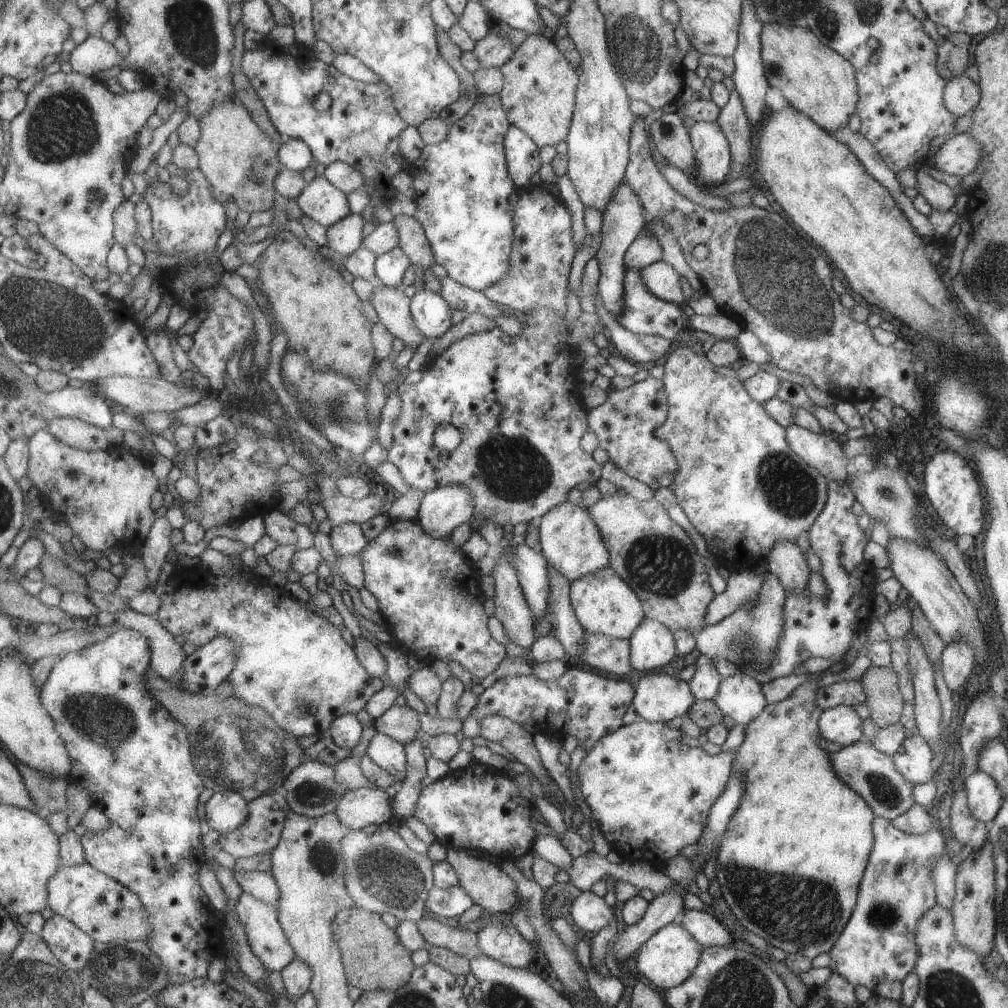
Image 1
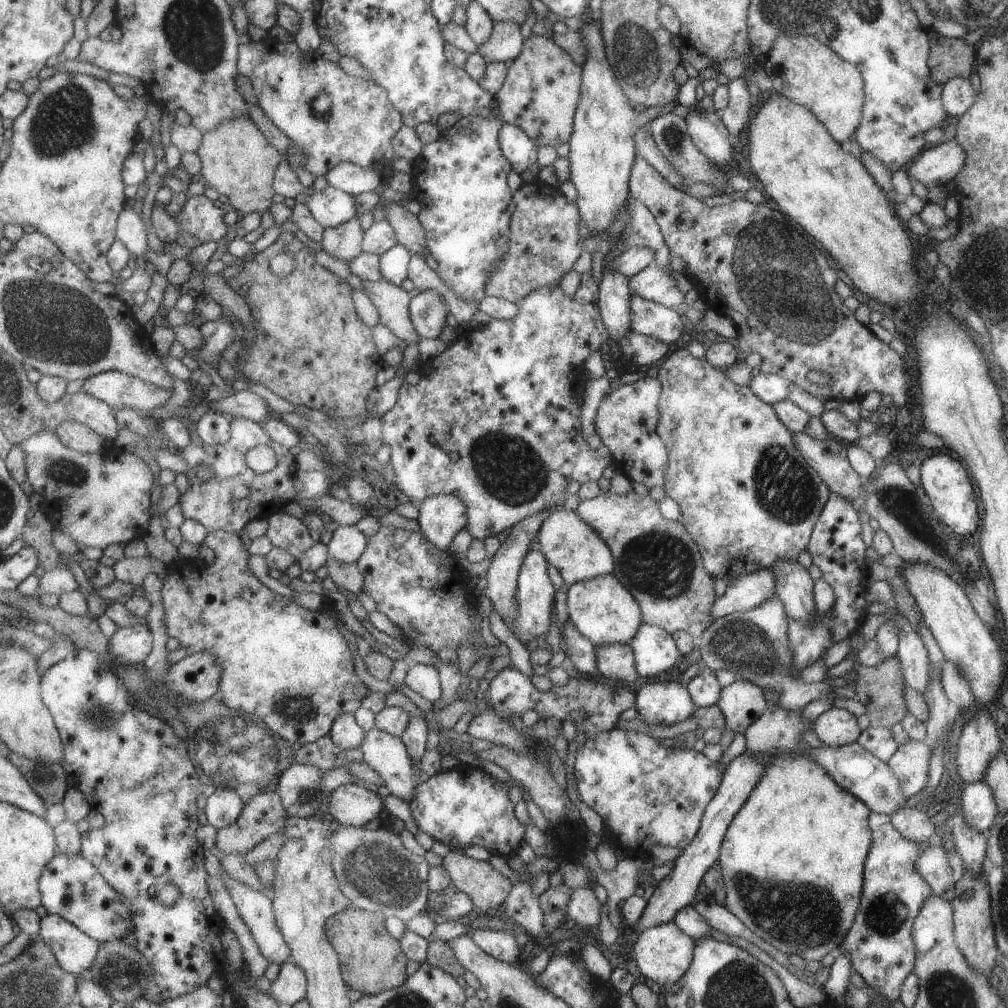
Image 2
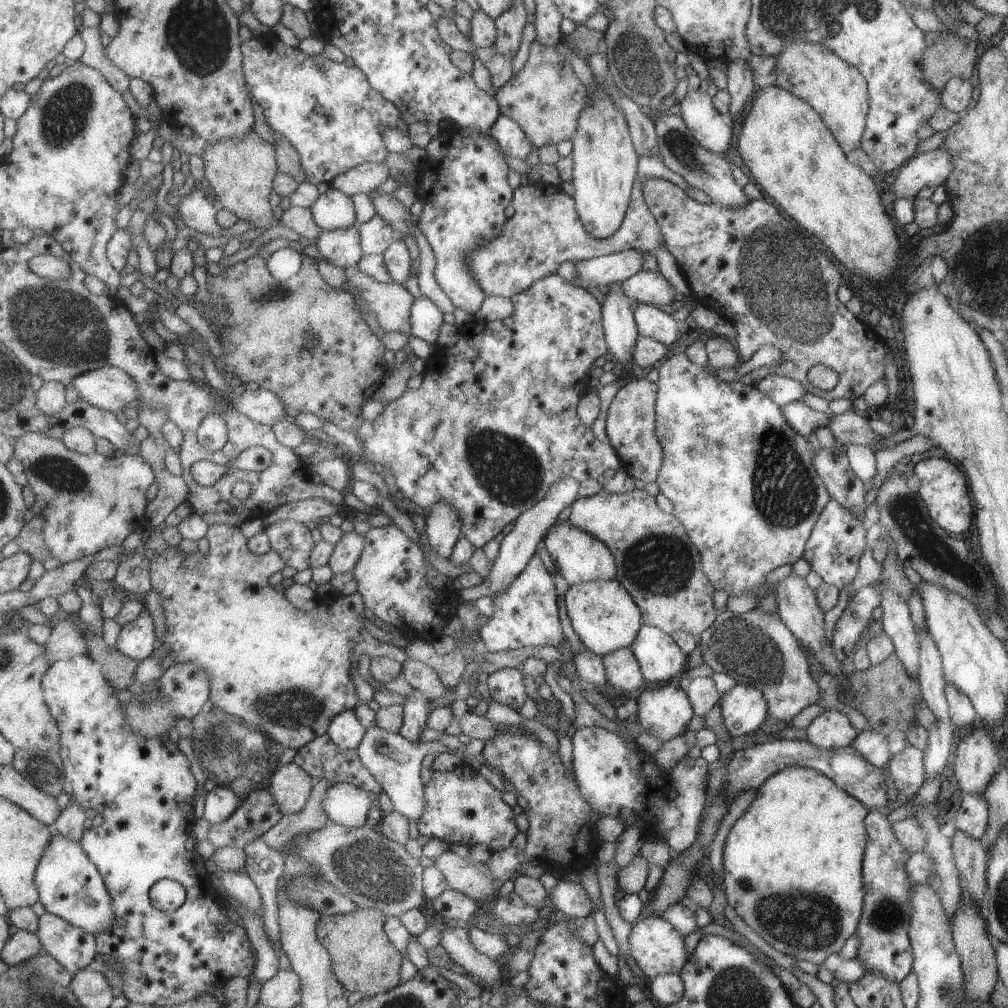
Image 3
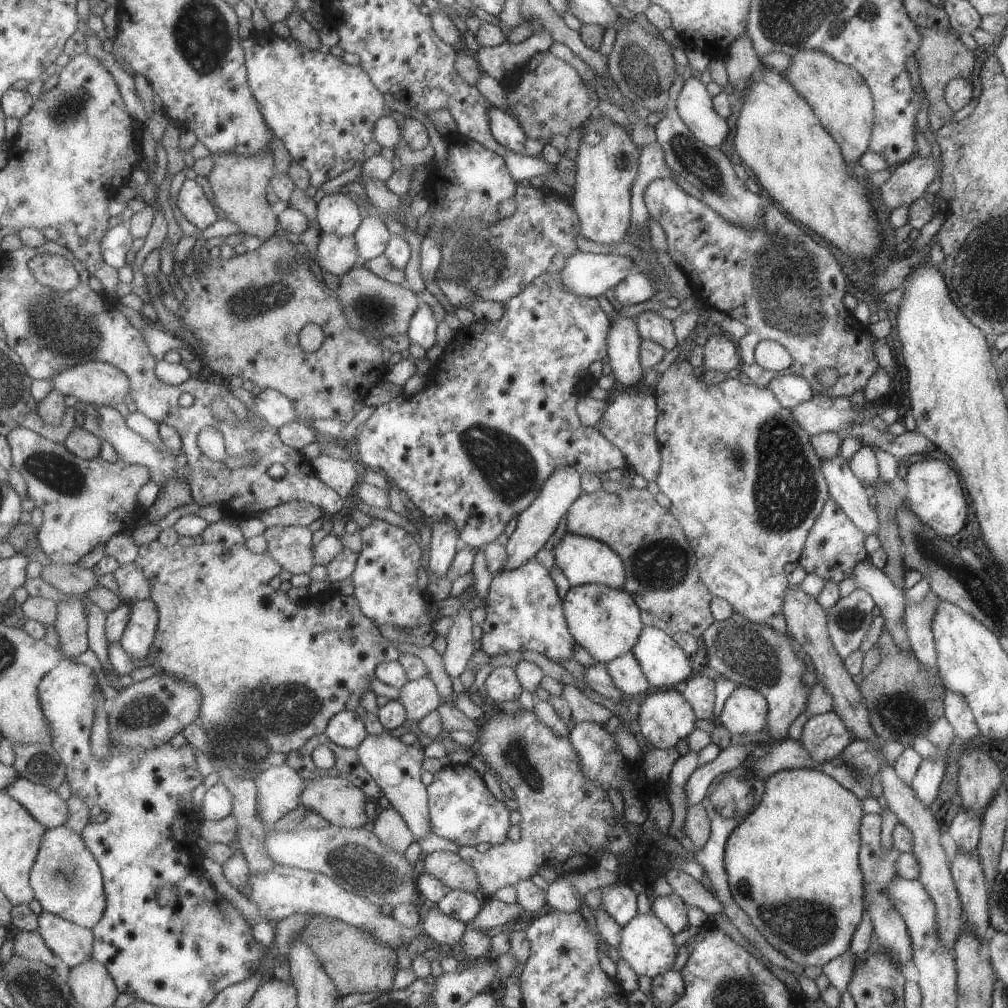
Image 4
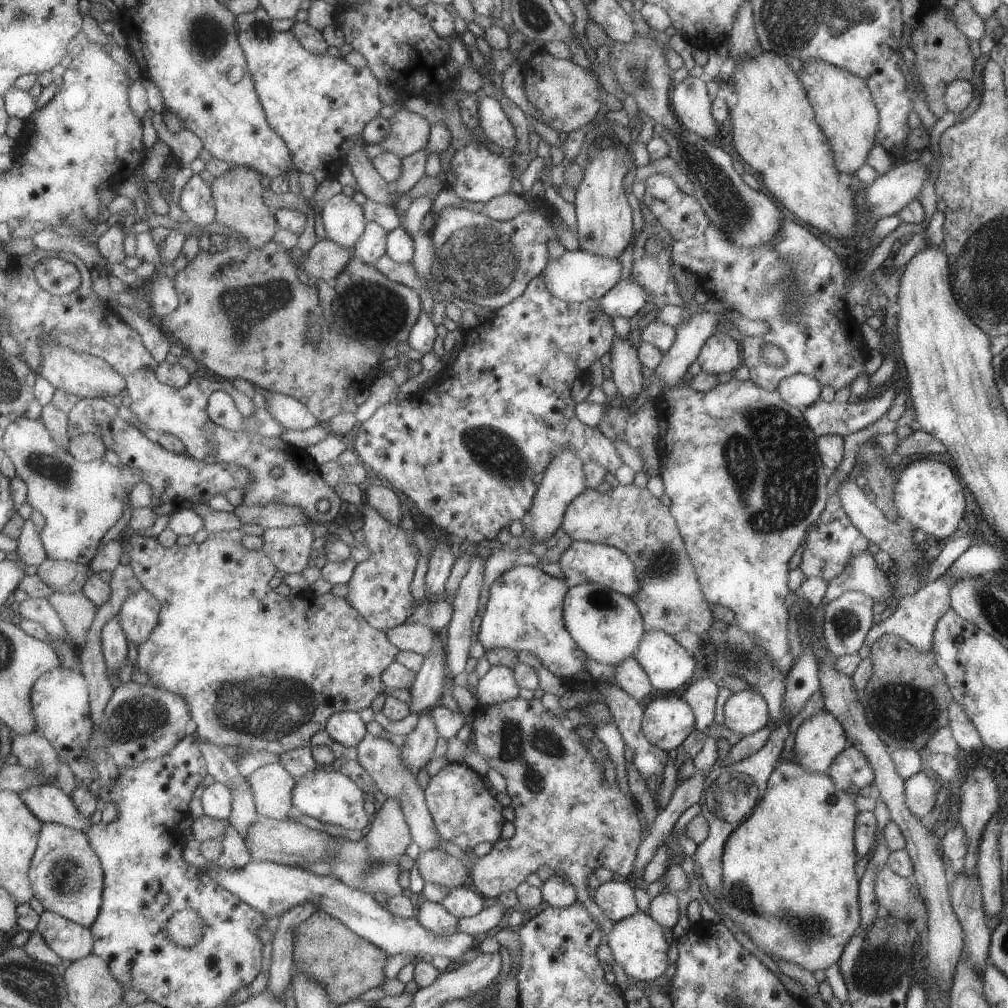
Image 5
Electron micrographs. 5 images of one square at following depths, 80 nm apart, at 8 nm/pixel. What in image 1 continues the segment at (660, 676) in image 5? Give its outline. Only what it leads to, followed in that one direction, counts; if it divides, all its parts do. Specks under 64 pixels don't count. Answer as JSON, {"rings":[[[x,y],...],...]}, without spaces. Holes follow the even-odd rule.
{"rings":[[[644,617],[628,638],[635,675],[656,671],[679,654],[672,632],[656,620]]]}

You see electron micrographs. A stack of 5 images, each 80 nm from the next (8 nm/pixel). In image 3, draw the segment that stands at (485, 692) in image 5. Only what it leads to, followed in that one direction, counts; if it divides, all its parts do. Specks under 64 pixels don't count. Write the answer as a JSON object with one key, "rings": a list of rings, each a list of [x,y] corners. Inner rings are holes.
{"rings":[[[505,667],[487,678],[489,693],[493,700],[515,709],[527,702],[529,692],[525,686],[525,674],[521,669]]]}

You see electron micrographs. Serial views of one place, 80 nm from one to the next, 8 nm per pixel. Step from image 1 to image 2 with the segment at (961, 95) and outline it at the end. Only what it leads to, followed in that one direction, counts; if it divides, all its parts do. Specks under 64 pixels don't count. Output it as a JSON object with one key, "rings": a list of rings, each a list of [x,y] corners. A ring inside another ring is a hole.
{"rings":[[[953,77],[942,84],[940,99],[949,117],[960,117],[975,102],[976,91],[966,78]]]}

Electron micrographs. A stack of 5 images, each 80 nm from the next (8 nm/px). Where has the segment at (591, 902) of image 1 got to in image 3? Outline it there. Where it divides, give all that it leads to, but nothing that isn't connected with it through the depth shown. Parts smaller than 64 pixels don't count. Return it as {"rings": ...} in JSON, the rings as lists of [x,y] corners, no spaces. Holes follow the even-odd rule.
{"rings":[[[562,879],[555,888],[551,890],[551,896],[561,915],[579,921],[584,920],[591,914],[593,904],[587,892],[579,882]]]}

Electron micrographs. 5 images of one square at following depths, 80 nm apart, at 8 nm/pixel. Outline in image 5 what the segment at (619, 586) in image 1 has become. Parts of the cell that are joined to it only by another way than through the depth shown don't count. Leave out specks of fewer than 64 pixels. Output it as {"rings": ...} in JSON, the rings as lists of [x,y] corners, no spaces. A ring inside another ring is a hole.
{"rings":[[[584,583],[571,587],[565,598],[566,626],[580,650],[597,663],[619,666],[636,655],[645,628],[632,598],[607,589],[604,585]]]}

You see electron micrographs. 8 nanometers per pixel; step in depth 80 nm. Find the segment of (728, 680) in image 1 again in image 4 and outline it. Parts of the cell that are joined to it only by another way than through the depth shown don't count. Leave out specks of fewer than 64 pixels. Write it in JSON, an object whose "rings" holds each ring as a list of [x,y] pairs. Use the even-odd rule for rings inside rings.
{"rings":[[[737,686],[724,701],[722,711],[717,720],[730,734],[755,736],[766,724],[766,700],[754,688]]]}

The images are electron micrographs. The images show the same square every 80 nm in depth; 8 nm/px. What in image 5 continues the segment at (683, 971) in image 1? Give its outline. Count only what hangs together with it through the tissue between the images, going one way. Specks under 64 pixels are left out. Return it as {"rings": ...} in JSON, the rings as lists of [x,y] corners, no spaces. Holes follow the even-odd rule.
{"rings":[[[635,912],[624,920],[613,922],[613,926],[607,935],[607,946],[613,956],[613,962],[621,966],[623,973],[634,982],[647,982],[661,976],[667,968],[667,951],[669,942],[665,940],[663,927],[661,927],[650,915]]]}

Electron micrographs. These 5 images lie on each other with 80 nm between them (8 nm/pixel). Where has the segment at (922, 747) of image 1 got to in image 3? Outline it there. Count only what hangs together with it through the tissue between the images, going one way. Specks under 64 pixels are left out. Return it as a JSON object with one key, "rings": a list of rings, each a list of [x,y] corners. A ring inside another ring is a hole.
{"rings":[[[907,744],[889,759],[889,774],[896,788],[898,804],[911,800],[924,781],[923,753]]]}

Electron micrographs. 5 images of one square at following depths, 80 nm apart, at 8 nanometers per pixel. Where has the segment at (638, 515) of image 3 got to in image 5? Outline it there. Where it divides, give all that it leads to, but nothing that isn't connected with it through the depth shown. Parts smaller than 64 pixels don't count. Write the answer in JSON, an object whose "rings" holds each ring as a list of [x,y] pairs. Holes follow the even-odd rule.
{"rings":[[[618,485],[605,494],[586,489],[569,504],[562,529],[573,541],[605,544],[629,556],[641,586],[633,600],[646,631],[658,630],[673,637],[685,630],[699,636],[711,627],[709,605],[699,590],[675,520],[647,488]]]}

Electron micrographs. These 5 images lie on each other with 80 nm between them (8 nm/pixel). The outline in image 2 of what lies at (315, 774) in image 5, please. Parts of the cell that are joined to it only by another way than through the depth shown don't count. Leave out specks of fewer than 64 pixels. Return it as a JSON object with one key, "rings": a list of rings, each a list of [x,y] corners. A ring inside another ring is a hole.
{"rings":[[[343,785],[332,792],[329,812],[346,827],[362,827],[383,814],[383,797],[361,785]]]}

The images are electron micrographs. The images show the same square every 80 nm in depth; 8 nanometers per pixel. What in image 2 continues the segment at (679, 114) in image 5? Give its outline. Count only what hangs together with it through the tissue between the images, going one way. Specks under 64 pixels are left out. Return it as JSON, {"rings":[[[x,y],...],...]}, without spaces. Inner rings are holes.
{"rings":[[[690,112],[684,120],[695,148],[715,167],[723,168],[733,156],[733,144],[717,113]]]}

